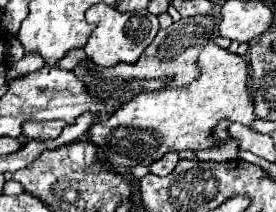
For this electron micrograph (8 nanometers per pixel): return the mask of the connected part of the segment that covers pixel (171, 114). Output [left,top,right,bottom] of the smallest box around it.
[89,44,257,168]

